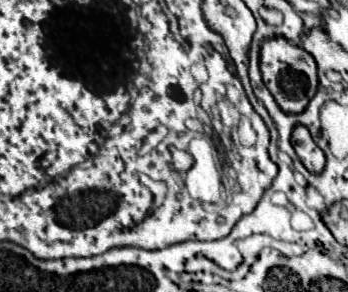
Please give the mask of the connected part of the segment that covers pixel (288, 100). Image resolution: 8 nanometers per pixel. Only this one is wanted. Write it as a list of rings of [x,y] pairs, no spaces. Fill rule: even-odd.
[[[285,38],[265,40],[261,46],[261,74],[267,90],[273,94],[275,102],[285,114],[301,114],[309,100],[315,96],[319,80],[315,60],[295,44],[289,44]]]

